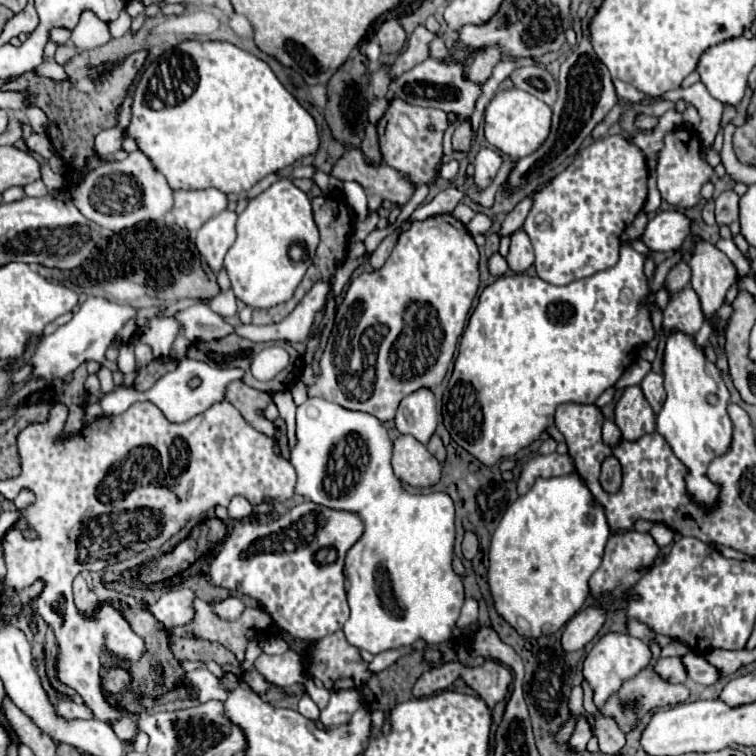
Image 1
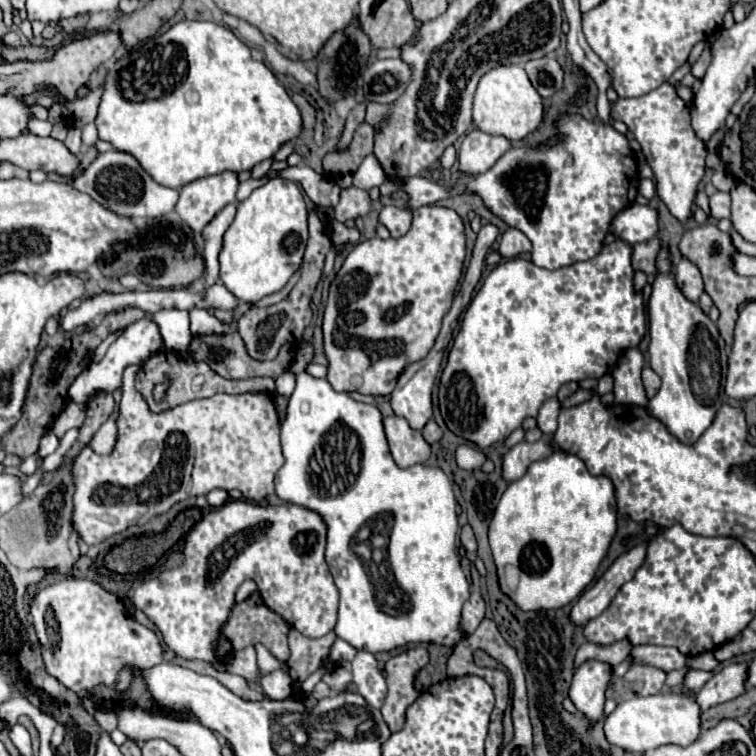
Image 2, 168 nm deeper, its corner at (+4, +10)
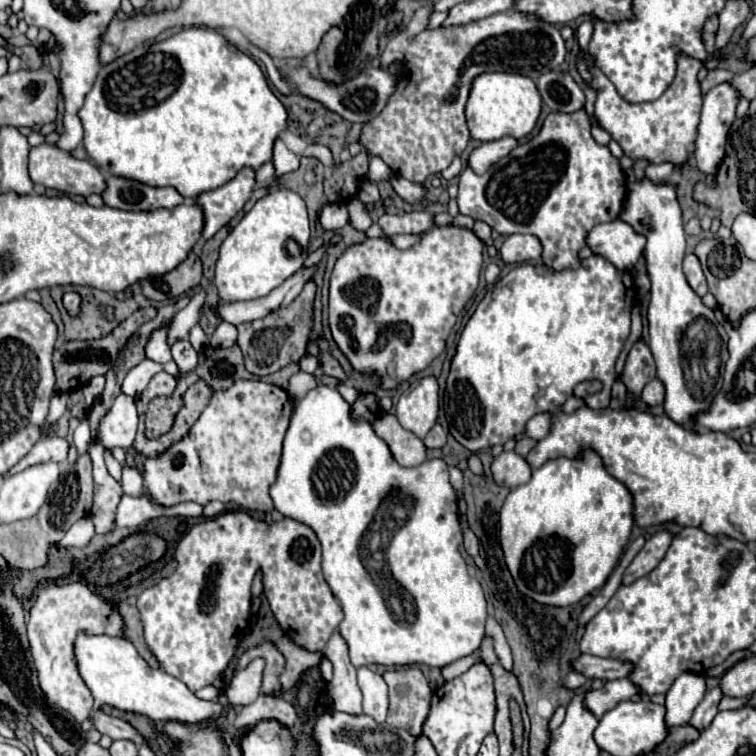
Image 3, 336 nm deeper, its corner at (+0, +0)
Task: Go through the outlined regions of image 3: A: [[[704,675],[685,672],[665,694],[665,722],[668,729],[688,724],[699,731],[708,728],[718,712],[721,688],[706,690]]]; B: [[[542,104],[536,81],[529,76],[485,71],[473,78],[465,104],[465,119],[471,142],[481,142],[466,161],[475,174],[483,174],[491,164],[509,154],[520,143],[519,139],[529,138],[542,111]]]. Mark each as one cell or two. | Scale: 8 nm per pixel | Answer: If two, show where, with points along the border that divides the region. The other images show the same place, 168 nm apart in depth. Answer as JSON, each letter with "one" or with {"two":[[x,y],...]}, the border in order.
{"A":{"two":[[706,690],[692,711],[688,723]]},"B":{"two":[[518,139],[512,135],[505,135],[498,139],[481,143]]}}

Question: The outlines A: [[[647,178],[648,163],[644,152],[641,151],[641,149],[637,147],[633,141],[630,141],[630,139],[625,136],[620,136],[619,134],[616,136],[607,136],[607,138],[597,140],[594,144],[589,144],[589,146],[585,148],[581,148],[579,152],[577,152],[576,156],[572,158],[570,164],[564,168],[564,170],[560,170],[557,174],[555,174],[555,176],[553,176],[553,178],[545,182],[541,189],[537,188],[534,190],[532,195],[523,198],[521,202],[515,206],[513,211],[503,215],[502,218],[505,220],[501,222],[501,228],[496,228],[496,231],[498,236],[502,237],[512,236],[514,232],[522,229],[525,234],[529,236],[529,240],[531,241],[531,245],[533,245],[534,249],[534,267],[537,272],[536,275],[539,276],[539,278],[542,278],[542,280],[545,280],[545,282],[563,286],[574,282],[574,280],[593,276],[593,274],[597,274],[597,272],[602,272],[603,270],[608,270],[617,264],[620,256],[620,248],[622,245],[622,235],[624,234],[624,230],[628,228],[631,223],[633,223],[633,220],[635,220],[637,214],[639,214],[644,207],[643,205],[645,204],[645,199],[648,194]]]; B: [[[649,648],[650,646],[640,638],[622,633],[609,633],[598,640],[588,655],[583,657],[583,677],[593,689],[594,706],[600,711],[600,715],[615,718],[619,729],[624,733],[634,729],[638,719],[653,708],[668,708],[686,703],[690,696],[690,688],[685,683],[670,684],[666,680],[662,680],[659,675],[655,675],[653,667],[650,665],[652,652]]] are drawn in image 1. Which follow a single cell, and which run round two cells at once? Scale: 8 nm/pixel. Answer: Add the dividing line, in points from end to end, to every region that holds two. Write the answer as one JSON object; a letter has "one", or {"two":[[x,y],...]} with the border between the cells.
{"A":{"two":[[532,195],[531,204],[522,223],[522,228]]},"B":{"two":[[650,665],[626,680],[606,700],[600,711]]}}

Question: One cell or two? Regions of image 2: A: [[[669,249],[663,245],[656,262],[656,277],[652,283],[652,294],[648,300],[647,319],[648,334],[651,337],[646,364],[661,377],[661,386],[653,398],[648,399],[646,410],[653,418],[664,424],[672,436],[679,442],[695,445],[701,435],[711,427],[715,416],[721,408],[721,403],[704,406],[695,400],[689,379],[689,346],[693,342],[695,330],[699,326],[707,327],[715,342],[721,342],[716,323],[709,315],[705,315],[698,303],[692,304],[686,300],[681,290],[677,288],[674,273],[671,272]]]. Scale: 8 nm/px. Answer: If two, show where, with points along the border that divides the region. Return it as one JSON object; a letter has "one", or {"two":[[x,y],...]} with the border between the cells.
{"A":"one"}

